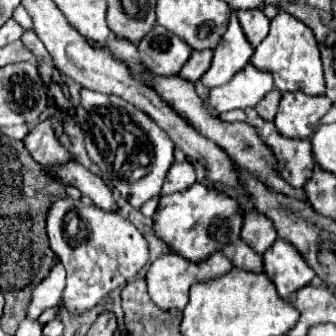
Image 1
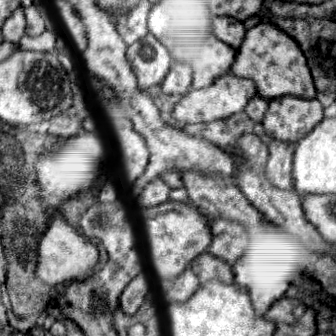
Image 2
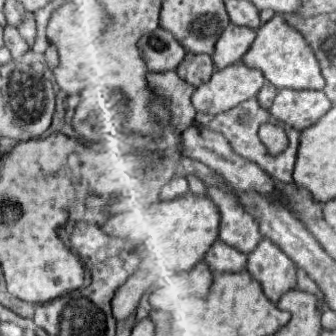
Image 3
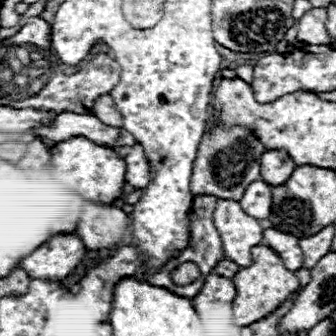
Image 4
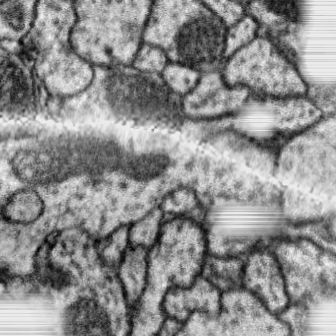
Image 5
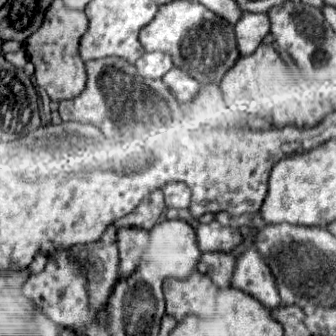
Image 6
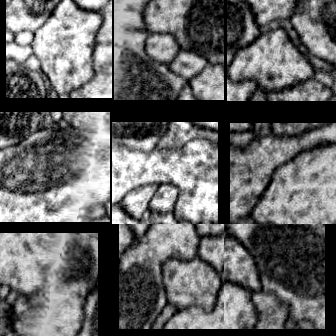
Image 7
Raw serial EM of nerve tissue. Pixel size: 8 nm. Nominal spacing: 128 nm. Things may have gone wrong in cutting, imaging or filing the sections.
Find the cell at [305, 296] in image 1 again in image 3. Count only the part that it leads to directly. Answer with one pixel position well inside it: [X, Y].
[304, 329]

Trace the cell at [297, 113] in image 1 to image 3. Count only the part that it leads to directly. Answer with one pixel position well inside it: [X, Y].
[301, 110]

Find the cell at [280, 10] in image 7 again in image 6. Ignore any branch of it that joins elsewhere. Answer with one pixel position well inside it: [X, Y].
[250, 32]

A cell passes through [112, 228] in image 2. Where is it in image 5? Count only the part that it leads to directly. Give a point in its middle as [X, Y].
[83, 303]

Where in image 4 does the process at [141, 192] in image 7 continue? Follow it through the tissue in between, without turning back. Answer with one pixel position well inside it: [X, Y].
[64, 125]

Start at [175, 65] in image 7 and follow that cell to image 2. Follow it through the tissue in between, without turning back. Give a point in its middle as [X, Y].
[179, 81]

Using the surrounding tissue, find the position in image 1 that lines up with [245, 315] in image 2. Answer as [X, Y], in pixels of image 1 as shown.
[267, 307]

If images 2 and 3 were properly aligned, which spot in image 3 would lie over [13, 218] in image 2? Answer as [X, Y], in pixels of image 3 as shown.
[0, 230]

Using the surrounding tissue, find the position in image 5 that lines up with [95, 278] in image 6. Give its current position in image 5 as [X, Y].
[99, 282]

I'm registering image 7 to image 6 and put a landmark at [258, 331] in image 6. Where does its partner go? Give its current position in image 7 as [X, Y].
[242, 317]

